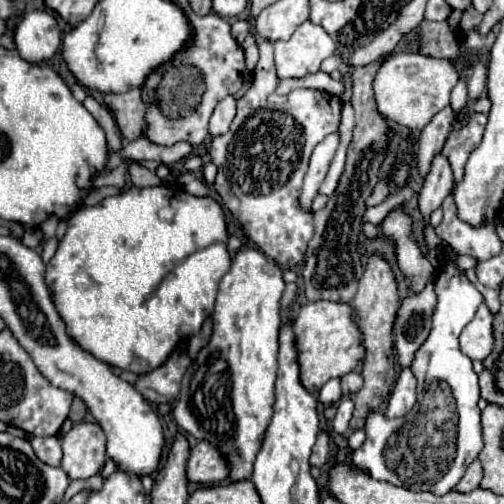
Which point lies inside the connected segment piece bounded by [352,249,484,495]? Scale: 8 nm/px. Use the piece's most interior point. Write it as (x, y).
(423, 451)

